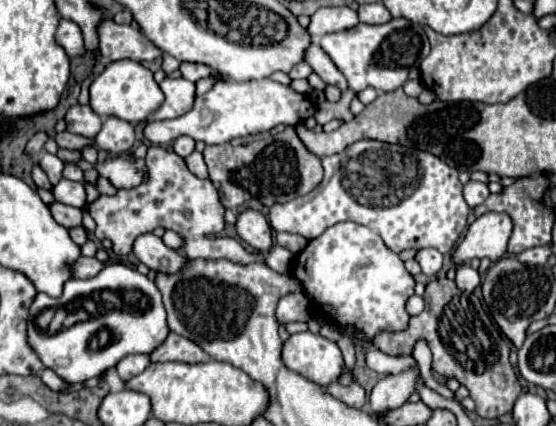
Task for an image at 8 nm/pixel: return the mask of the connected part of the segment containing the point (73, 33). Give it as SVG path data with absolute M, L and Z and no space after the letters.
M61 20L59 22L59 28L55 32L55 40L65 48L65 52L69 56L77 56L77 54L83 54L83 36L81 36L81 28L71 22L71 20Z

